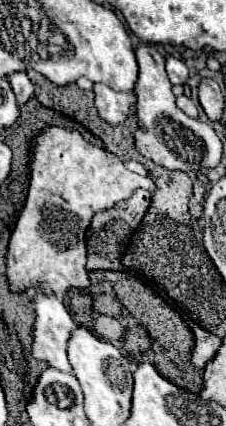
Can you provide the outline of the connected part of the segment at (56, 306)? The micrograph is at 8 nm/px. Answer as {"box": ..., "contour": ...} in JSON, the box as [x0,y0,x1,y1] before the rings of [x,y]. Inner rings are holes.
{"box":[31,291,77,373],"contour":[[[31,291],[31,299],[37,311],[33,357],[37,361],[45,361],[49,367],[71,373],[73,369],[67,359],[67,343],[71,339],[71,331],[77,327],[75,321],[59,297],[45,297],[39,291]]]}

